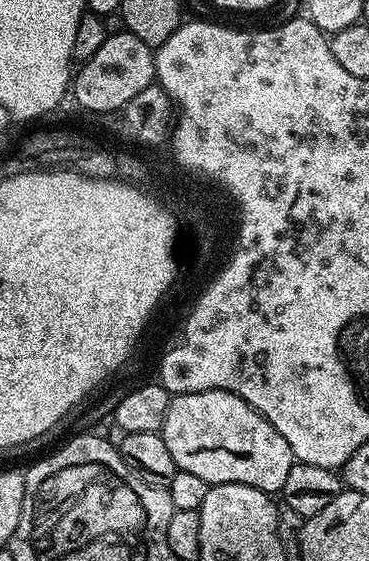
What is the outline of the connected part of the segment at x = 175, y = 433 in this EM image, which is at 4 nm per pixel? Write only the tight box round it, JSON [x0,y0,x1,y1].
[161,389,296,495]

